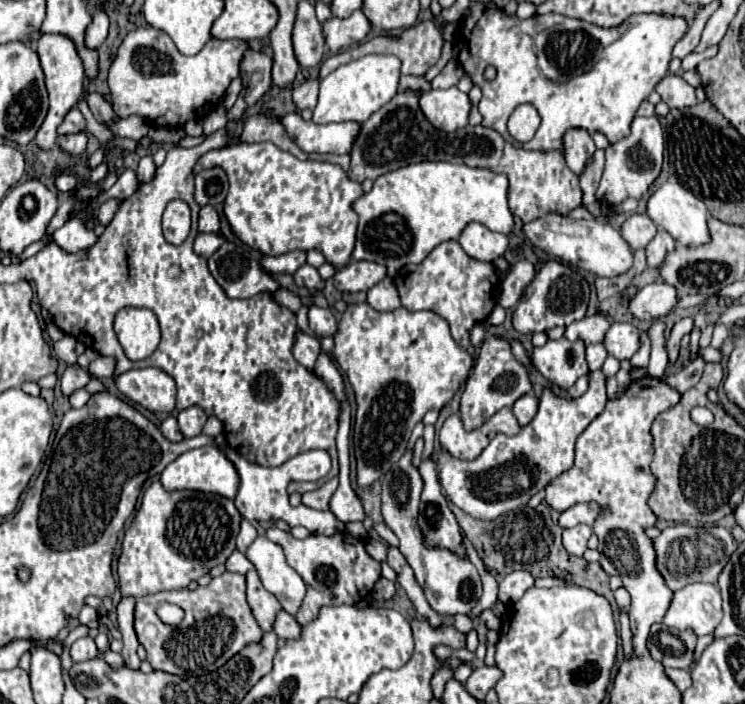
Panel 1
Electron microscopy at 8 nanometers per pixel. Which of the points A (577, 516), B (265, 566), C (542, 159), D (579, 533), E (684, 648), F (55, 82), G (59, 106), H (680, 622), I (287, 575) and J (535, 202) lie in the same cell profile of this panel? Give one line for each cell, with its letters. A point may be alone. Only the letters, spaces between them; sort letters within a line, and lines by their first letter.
A
B I
C J
D
E
F G
H

